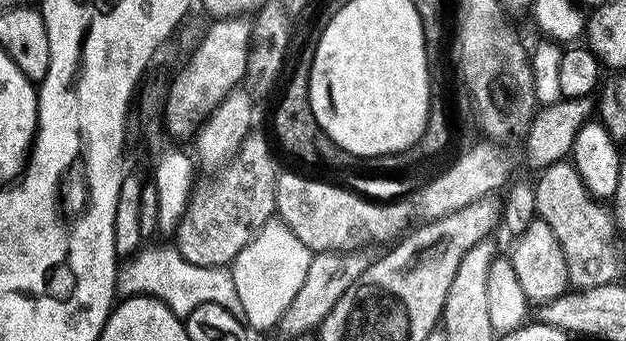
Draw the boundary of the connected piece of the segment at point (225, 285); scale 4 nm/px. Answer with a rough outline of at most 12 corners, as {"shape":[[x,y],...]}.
{"shape":[[175,247],[123,265],[125,297],[152,296],[187,318],[213,303],[246,321],[231,271],[194,266]]}

